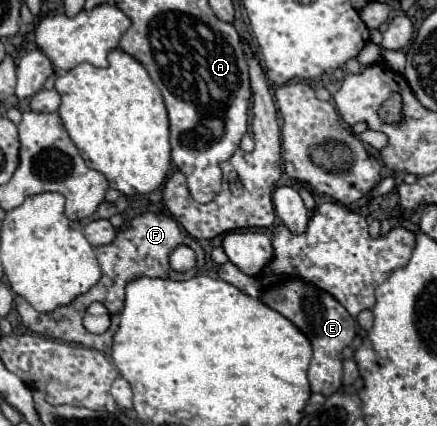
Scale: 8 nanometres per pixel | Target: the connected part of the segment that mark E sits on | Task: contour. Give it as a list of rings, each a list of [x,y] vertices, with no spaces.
[[[299,279],[285,281],[281,285],[269,287],[263,295],[261,301],[281,315],[285,315],[289,321],[293,321],[311,341],[313,345],[313,359],[309,365],[309,383],[313,393],[323,393],[323,395],[333,395],[339,385],[341,385],[341,351],[353,341],[355,337],[355,319],[345,311],[345,307],[335,301],[329,293],[311,287]]]

